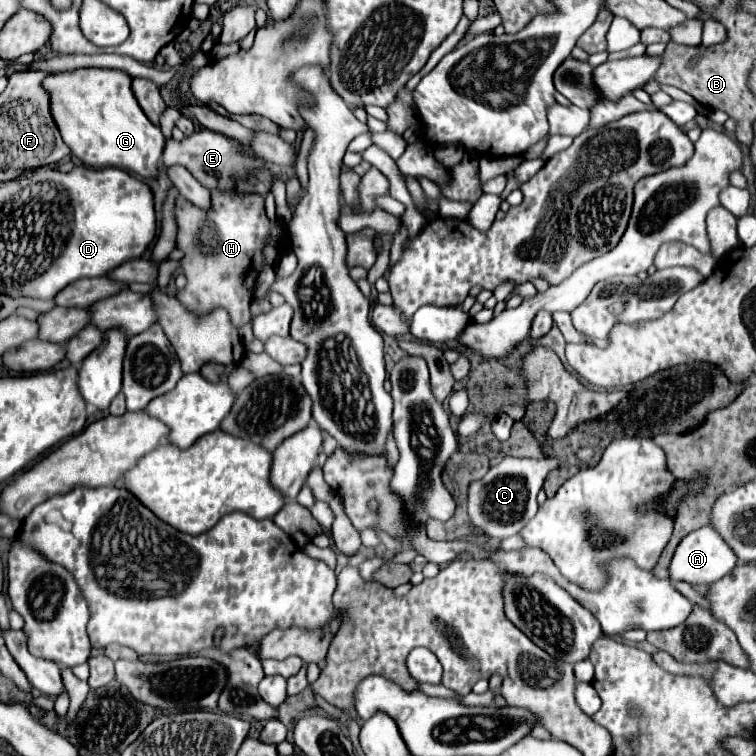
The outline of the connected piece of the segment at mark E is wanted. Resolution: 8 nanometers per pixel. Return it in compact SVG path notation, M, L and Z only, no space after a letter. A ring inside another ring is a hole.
M205 128L199 132L193 132L191 136L185 136L183 140L169 138L165 142L165 150L163 150L163 164L165 166L173 166L173 164L185 166L209 190L213 190L213 188L233 190L233 188L237 188L241 176L245 176L251 166L259 166L253 158L241 154L237 150L237 146L233 144L233 140L229 140L227 136L223 136L219 132L211 132Z

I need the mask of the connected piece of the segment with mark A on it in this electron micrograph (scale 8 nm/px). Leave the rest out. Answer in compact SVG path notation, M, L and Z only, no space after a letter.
M703 526L699 530L689 532L675 548L675 554L669 564L669 580L671 582L687 582L691 586L707 586L721 576L729 574L733 566L737 564L737 556L733 554L731 548L717 536L717 532L711 526Z

